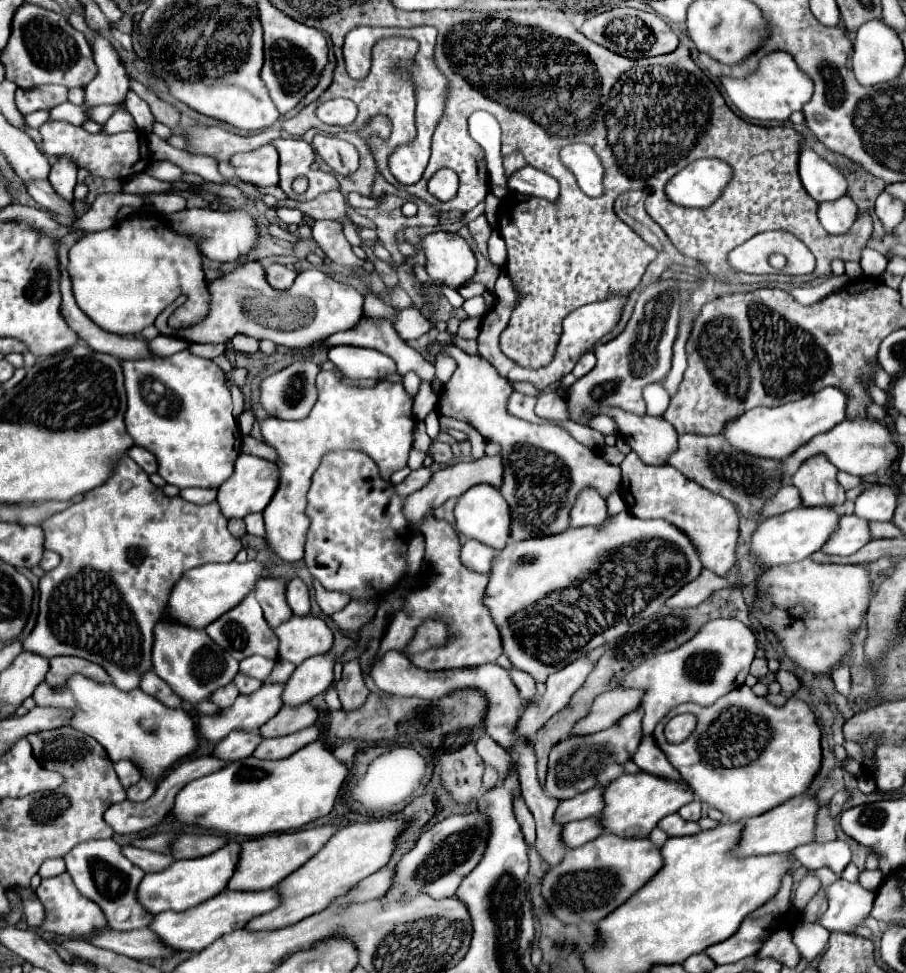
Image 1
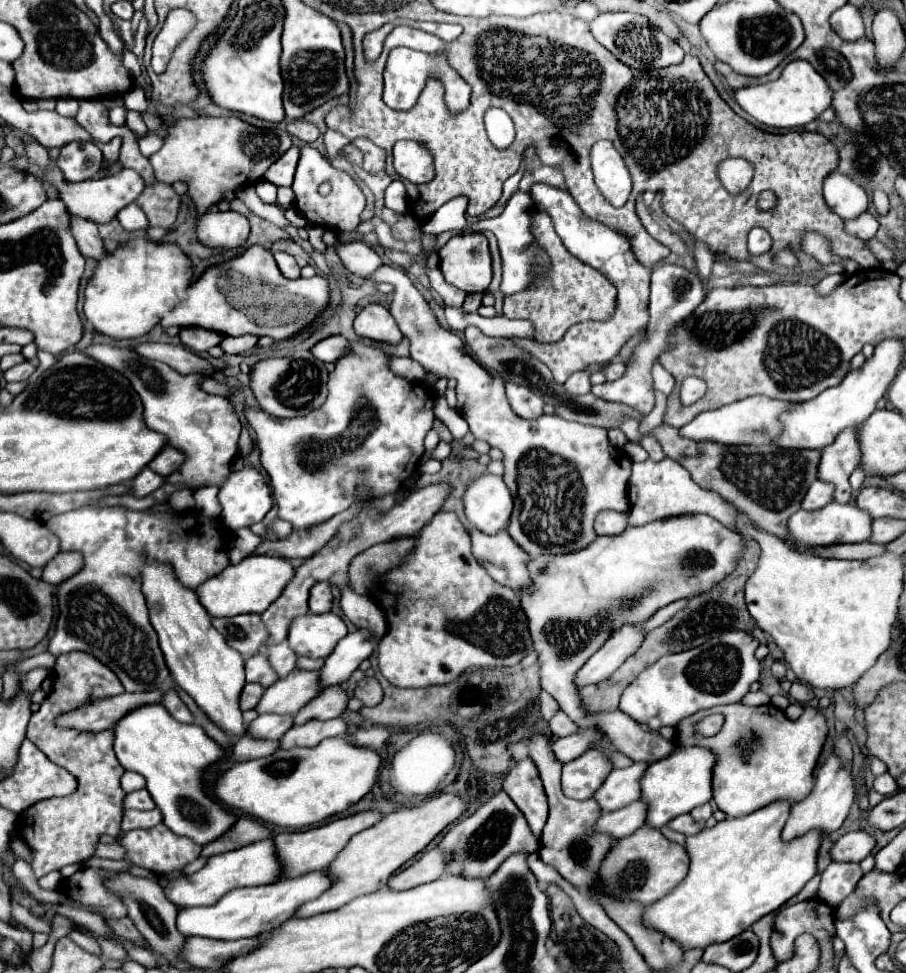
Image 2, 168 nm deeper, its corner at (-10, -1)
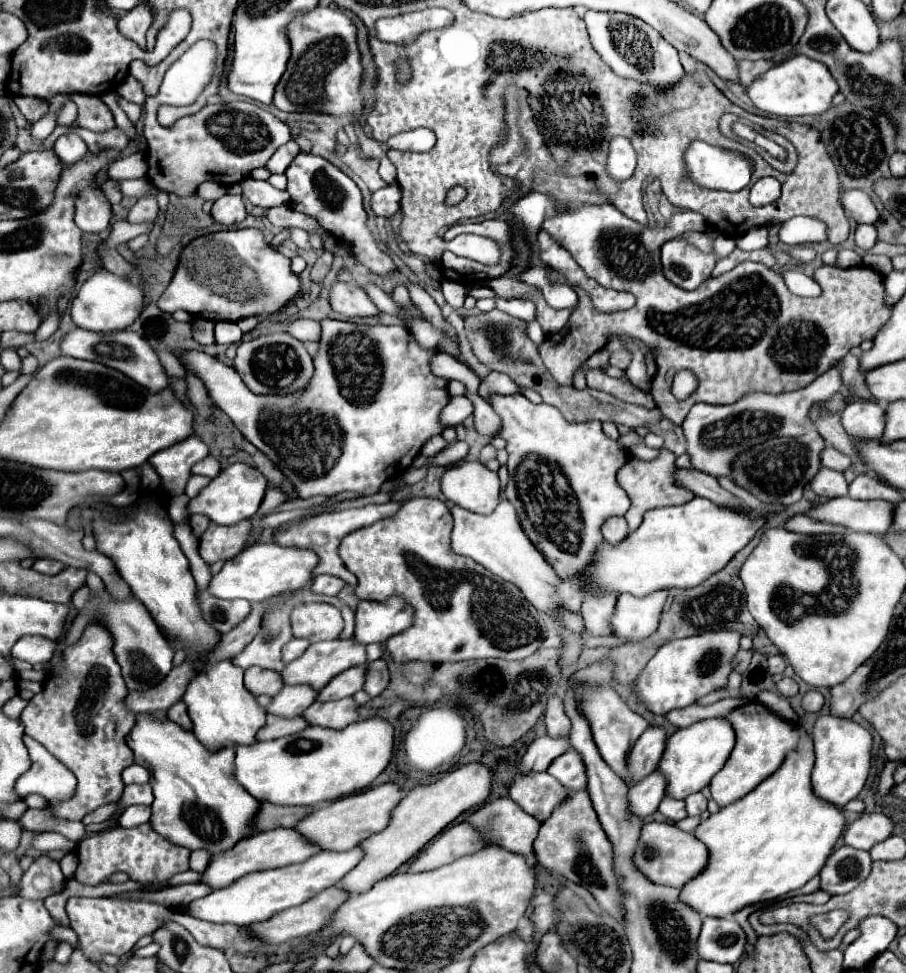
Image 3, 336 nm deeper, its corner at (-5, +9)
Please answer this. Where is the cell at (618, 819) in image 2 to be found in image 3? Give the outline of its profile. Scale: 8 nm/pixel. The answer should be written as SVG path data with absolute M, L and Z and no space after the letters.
M656 770L650 776L646 776L646 780L640 780L638 784L630 786L630 792L628 792L630 810L636 816L646 818L658 810L658 804L662 802L664 796L666 796L666 780Z

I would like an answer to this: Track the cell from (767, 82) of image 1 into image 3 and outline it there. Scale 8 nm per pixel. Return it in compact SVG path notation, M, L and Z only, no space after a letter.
M794 56L774 68L770 68L762 78L758 78L752 86L746 88L750 100L756 108L760 108L768 116L818 116L832 106L832 98L838 92L838 84L830 70L808 56Z

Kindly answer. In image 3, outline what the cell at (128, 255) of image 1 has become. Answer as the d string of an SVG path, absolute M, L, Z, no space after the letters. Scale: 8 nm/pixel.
M104 268L98 270L94 276L90 276L84 286L78 290L74 302L72 302L72 322L78 328L92 330L92 332L116 332L128 328L142 312L144 302L144 290L130 284L128 280L114 276L112 272L106 272Z

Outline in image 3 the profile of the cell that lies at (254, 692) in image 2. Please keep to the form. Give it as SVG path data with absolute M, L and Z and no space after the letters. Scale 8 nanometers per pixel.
M248 668L244 672L244 686L254 694L254 696L260 696L260 694L268 694L268 696L276 696L284 684L282 684L282 676L274 670L262 670L262 668Z

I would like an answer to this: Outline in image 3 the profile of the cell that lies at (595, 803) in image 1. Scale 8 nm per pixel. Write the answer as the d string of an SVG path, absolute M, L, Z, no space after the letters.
M648 726L648 730L636 742L632 754L628 756L628 772L634 782L640 782L644 776L652 774L666 748L666 730L662 726Z

